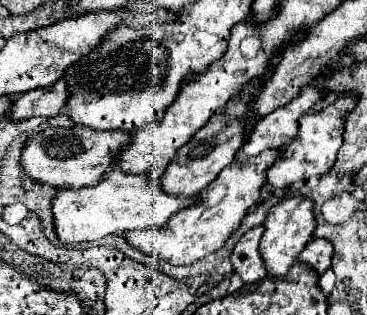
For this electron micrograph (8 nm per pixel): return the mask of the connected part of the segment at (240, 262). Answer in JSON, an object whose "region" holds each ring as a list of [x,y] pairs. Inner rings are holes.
{"region":[[[264,226],[248,230],[238,240],[238,244],[234,246],[234,250],[230,254],[232,268],[244,280],[244,284],[256,284],[266,276],[266,268],[260,258],[260,252],[258,252],[258,242],[260,242],[262,232],[264,232]]]}

